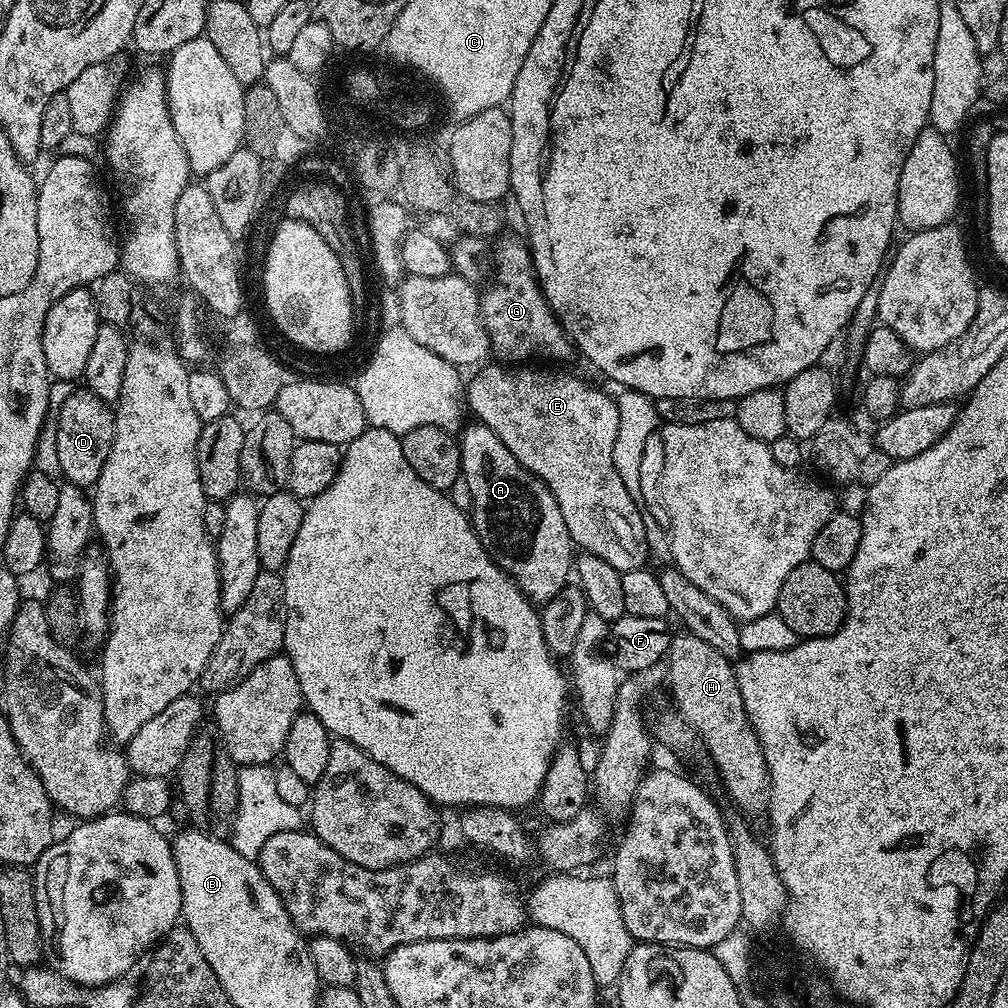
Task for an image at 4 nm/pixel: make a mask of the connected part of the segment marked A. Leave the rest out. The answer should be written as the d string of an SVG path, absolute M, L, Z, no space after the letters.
M472 422L472 425L466 428L459 433L458 443L462 482L470 486L472 529L490 554L493 565L499 568L509 581L515 582L533 604L543 606L550 598L569 587L570 577L574 572L574 545L558 502L543 481L518 462L518 458L506 448L505 442L498 438L494 430L479 422Z

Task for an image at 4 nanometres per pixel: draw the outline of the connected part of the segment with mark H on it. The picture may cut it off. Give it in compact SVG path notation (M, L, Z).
M681 631L673 635L668 655L666 657L666 684L672 687L672 700L675 711L683 716L688 725L696 731L702 741L703 751L708 751L724 782L724 788L732 799L737 813L745 817L763 817L768 810L768 767L762 746L758 742L758 734L752 729L750 718L746 714L746 706L742 706L742 690L735 682L735 667L733 661L728 660L718 650L702 641L690 631Z

